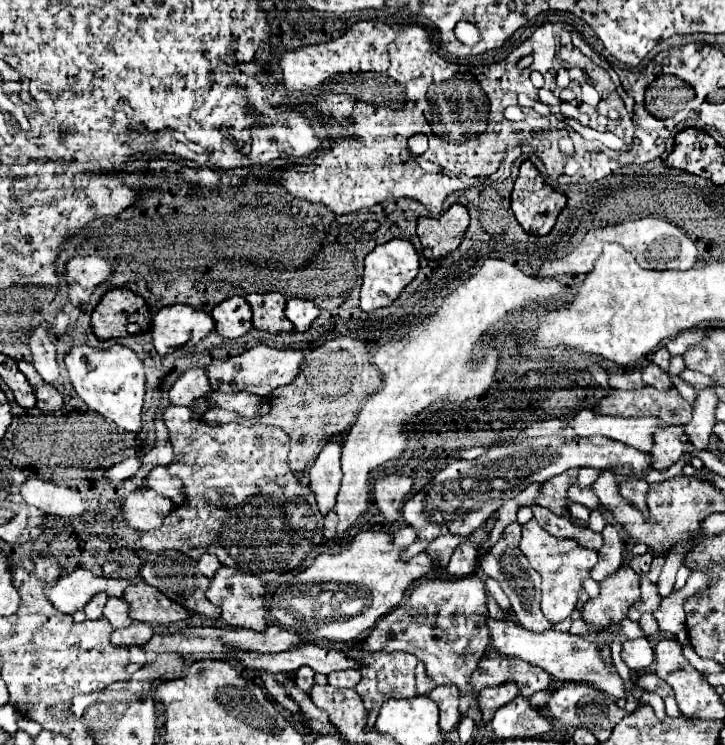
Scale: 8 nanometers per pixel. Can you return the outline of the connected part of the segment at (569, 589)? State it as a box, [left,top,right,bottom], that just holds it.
[520,519,598,623]

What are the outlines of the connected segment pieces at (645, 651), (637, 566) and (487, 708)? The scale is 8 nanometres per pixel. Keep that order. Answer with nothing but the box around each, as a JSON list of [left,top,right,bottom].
[[622,639,654,671],[628,549,653,575],[480,683,520,723]]

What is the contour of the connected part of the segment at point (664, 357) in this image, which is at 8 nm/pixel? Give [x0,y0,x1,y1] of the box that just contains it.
[652,347,670,373]

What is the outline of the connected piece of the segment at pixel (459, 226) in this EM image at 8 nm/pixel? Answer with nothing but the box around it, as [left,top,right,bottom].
[416,203,470,259]

